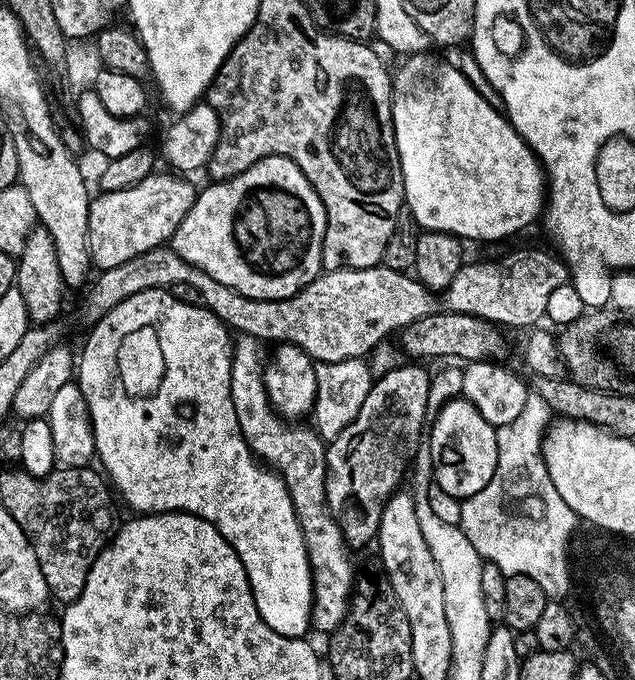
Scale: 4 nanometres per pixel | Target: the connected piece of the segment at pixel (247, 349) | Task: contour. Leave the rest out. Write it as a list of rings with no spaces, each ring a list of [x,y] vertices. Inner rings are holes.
[[[237,335],[232,350],[232,370],[230,372],[230,394],[234,402],[234,414],[238,418],[238,426],[242,438],[247,442],[248,449],[257,461],[263,462],[275,472],[282,481],[283,491],[290,494],[290,502],[294,502],[296,517],[302,530],[302,538],[306,542],[306,554],[312,571],[312,628],[315,631],[331,634],[344,620],[348,606],[352,603],[354,591],[354,575],[352,576],[353,549],[348,547],[346,538],[332,517],[326,496],[326,444],[318,431],[308,428],[295,428],[272,407],[272,399],[268,397],[266,383],[266,356],[260,353],[261,341],[248,335]]]

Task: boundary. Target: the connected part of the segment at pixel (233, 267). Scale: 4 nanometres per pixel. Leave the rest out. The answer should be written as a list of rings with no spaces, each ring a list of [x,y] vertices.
[[[267,156],[259,160],[254,166],[250,166],[250,170],[246,170],[229,180],[218,180],[209,183],[209,185],[209,188],[201,187],[197,191],[196,201],[190,206],[186,218],[182,218],[182,222],[176,227],[176,232],[170,241],[170,247],[186,263],[189,263],[192,267],[197,267],[198,270],[205,271],[211,278],[217,279],[222,285],[228,286],[230,290],[236,291],[239,295],[245,295],[248,299],[256,300],[286,300],[292,295],[298,294],[308,283],[314,282],[316,277],[321,274],[324,268],[322,246],[324,245],[326,222],[328,221],[326,210],[322,206],[314,186],[310,186],[306,174],[302,174],[302,170],[290,158],[285,156]]]

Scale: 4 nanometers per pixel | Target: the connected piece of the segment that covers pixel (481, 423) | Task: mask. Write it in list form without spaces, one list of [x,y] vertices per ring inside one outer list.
[[[452,400],[440,413],[435,413],[427,435],[434,454],[434,484],[448,496],[467,498],[478,494],[489,482],[498,462],[496,428],[482,418],[470,401]]]

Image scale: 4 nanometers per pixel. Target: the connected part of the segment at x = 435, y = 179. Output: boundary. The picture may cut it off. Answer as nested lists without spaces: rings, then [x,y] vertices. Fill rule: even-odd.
[[[412,54],[400,69],[395,69],[392,76],[392,125],[396,135],[396,149],[402,166],[404,179],[404,202],[407,211],[412,213],[412,219],[426,232],[445,232],[451,236],[460,237],[461,241],[468,240],[504,240],[515,232],[531,226],[535,220],[541,219],[546,208],[546,173],[536,153],[514,130],[507,115],[495,103],[491,104],[458,69],[452,64],[443,64],[433,54]]]

